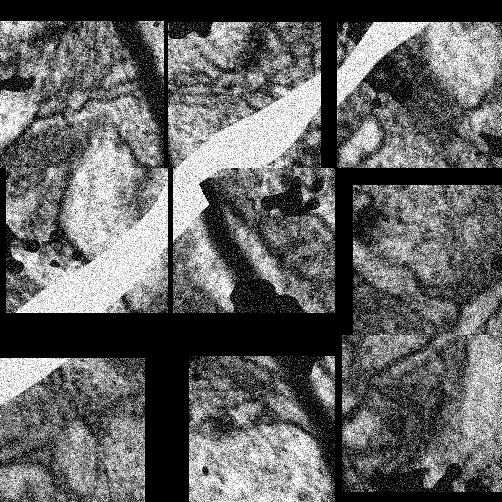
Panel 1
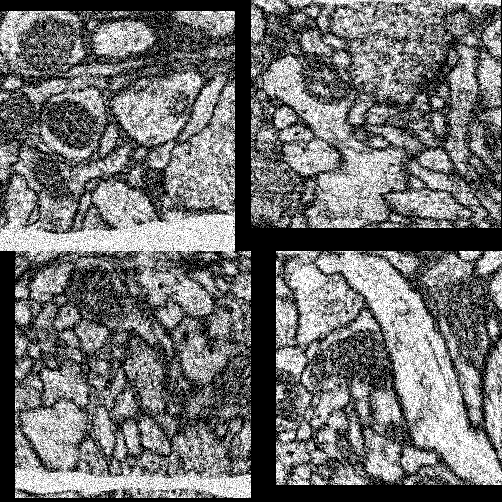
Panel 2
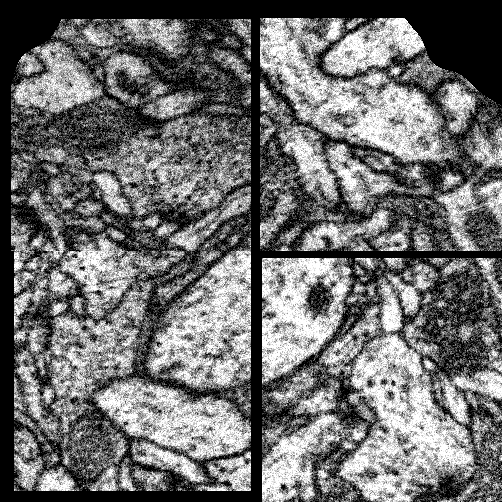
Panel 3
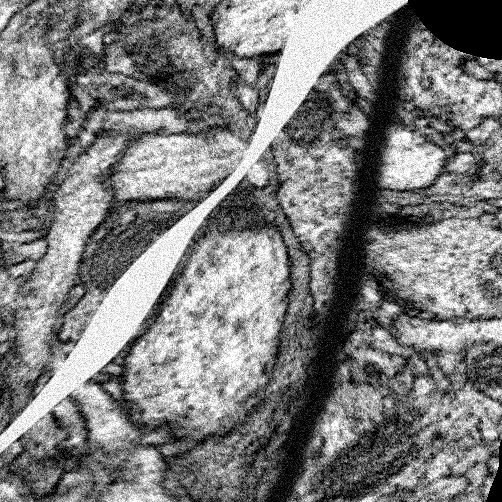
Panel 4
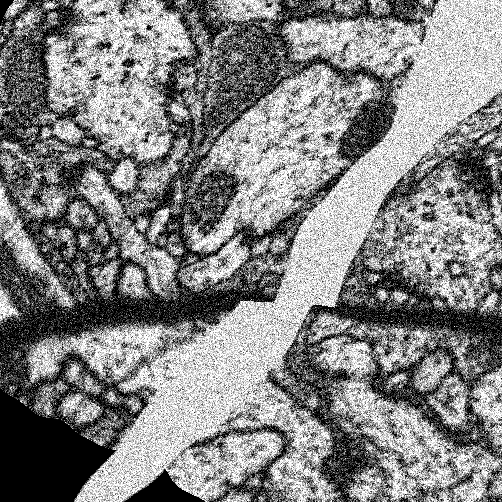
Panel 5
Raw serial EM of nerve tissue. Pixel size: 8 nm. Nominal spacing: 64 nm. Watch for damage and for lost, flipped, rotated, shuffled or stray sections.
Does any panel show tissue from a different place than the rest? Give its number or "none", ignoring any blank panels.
2

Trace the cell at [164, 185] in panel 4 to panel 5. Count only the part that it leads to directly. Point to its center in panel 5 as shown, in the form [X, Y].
[386, 47]

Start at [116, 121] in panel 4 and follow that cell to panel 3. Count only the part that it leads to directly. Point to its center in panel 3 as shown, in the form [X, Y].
[148, 455]

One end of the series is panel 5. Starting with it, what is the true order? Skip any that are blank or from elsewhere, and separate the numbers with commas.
5, 1, 3, 4

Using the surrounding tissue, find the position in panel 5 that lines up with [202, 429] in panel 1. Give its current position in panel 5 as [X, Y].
[157, 73]

